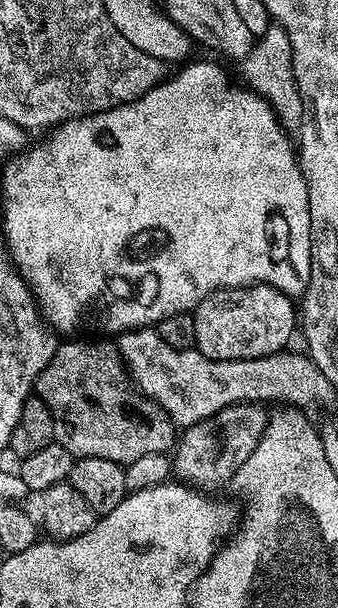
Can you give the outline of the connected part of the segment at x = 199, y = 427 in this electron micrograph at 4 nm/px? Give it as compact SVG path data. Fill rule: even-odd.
M235 403L193 427L183 428L171 456L172 475L179 482L205 493L216 493L219 487L227 488L238 469L246 465L246 457L250 457L258 441L262 441L269 414L269 408L259 403Z

